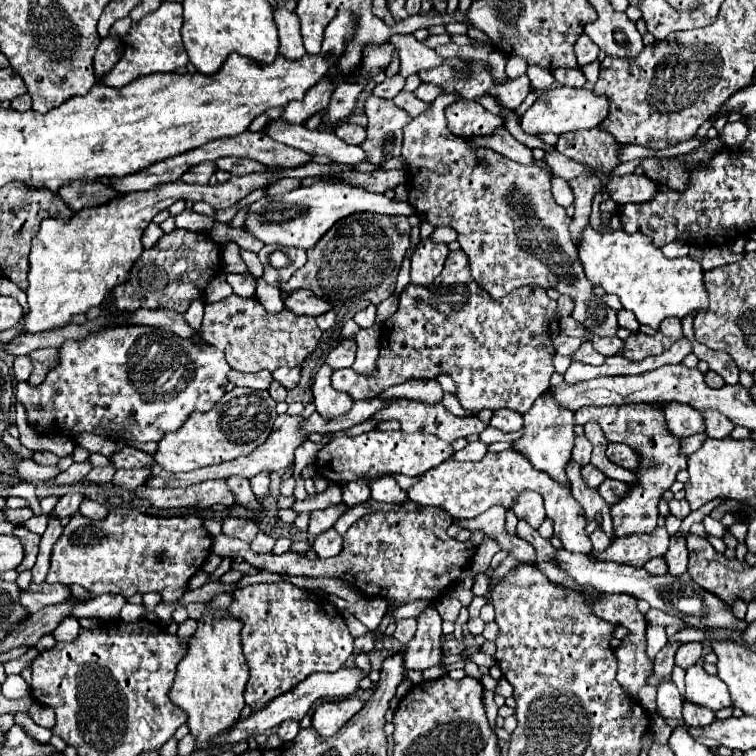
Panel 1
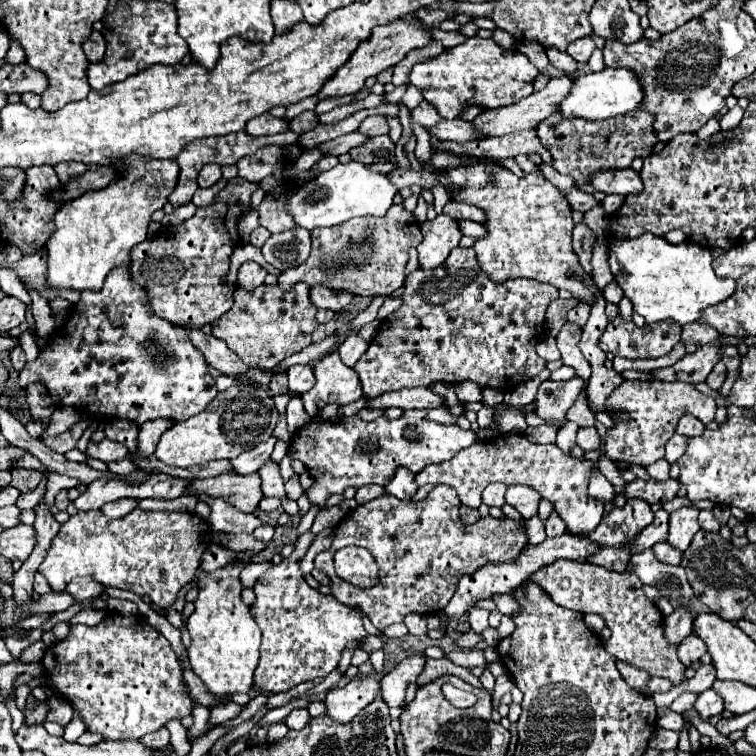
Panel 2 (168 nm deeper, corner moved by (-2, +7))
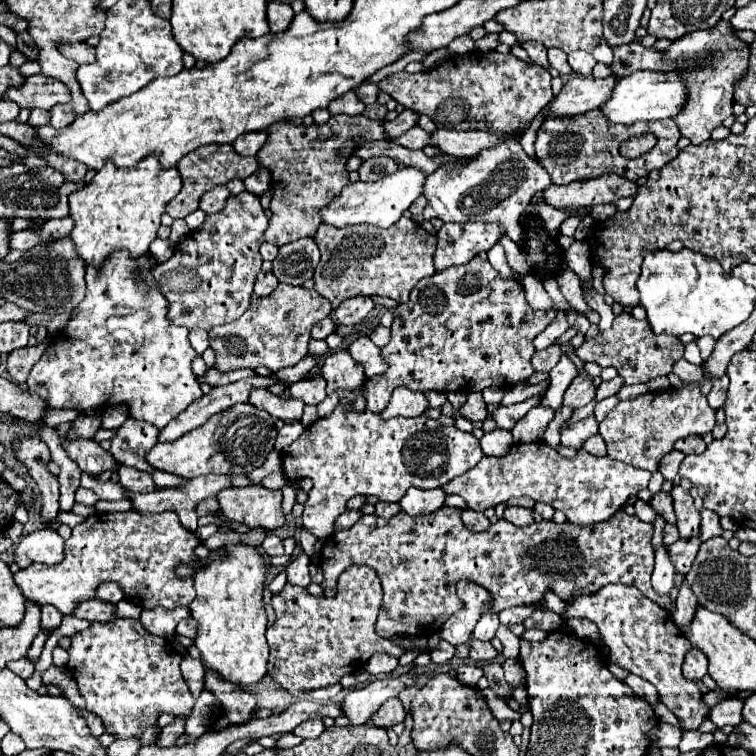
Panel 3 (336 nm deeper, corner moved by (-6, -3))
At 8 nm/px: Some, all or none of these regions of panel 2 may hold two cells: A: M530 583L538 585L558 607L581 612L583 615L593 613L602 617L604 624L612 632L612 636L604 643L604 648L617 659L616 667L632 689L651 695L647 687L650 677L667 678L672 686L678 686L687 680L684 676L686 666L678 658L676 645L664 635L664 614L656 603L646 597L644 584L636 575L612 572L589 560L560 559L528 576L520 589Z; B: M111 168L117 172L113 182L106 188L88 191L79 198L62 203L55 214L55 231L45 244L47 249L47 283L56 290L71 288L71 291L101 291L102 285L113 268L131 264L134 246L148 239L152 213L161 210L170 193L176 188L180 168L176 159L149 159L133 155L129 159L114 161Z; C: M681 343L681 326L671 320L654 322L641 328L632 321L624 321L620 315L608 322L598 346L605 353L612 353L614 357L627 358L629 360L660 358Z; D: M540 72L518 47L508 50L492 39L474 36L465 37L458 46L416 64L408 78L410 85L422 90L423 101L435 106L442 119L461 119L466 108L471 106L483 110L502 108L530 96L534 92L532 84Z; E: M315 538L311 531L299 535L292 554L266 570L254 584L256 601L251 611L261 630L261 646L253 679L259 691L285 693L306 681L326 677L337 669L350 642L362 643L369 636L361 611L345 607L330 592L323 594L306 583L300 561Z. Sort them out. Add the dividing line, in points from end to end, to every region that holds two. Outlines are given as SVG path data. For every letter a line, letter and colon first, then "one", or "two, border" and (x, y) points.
A: two, border (617, 660), (619, 659), (633, 666), (640, 667), (650, 676)
B: one
C: one
D: one
E: one

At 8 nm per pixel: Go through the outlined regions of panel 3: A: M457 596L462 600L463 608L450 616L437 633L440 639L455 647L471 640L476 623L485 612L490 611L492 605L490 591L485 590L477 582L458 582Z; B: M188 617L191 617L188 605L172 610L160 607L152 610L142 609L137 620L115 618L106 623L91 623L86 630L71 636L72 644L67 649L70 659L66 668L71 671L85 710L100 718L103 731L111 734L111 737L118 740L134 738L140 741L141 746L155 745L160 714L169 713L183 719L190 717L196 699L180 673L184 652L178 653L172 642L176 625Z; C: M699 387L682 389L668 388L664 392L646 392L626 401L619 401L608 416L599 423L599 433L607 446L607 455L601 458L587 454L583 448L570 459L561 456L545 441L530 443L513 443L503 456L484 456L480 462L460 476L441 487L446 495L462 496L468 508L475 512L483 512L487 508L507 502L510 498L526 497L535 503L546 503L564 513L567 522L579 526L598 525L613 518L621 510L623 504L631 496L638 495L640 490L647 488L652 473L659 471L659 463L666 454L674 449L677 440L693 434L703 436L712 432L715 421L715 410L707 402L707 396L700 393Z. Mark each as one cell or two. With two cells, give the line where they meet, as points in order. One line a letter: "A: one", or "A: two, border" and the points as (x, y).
A: one
B: two, border (139, 618), (139, 621), (151, 633), (171, 641)
C: two, border (607, 455), (622, 462), (630, 463), (635, 467), (646, 469), (651, 473)

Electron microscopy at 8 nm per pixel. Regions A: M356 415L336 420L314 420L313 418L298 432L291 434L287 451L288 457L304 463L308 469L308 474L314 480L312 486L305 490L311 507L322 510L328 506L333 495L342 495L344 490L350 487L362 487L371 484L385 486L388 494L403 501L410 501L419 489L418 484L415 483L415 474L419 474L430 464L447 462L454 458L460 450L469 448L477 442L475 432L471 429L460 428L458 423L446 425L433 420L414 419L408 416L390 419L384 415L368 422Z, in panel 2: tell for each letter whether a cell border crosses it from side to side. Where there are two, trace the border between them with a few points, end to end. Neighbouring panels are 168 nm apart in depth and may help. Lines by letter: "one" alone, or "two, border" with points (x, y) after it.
A: two, border (414, 474), (405, 466), (398, 467), (386, 486)

